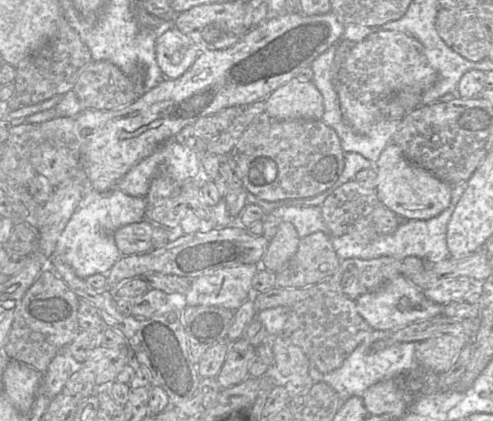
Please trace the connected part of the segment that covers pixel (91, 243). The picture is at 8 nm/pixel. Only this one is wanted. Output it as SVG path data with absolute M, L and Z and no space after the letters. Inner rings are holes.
M88 188L57 242L54 256L69 265L75 274L86 279L95 274L108 274L123 257L114 239L119 228L145 220L146 197L131 196L119 188L99 192Z

